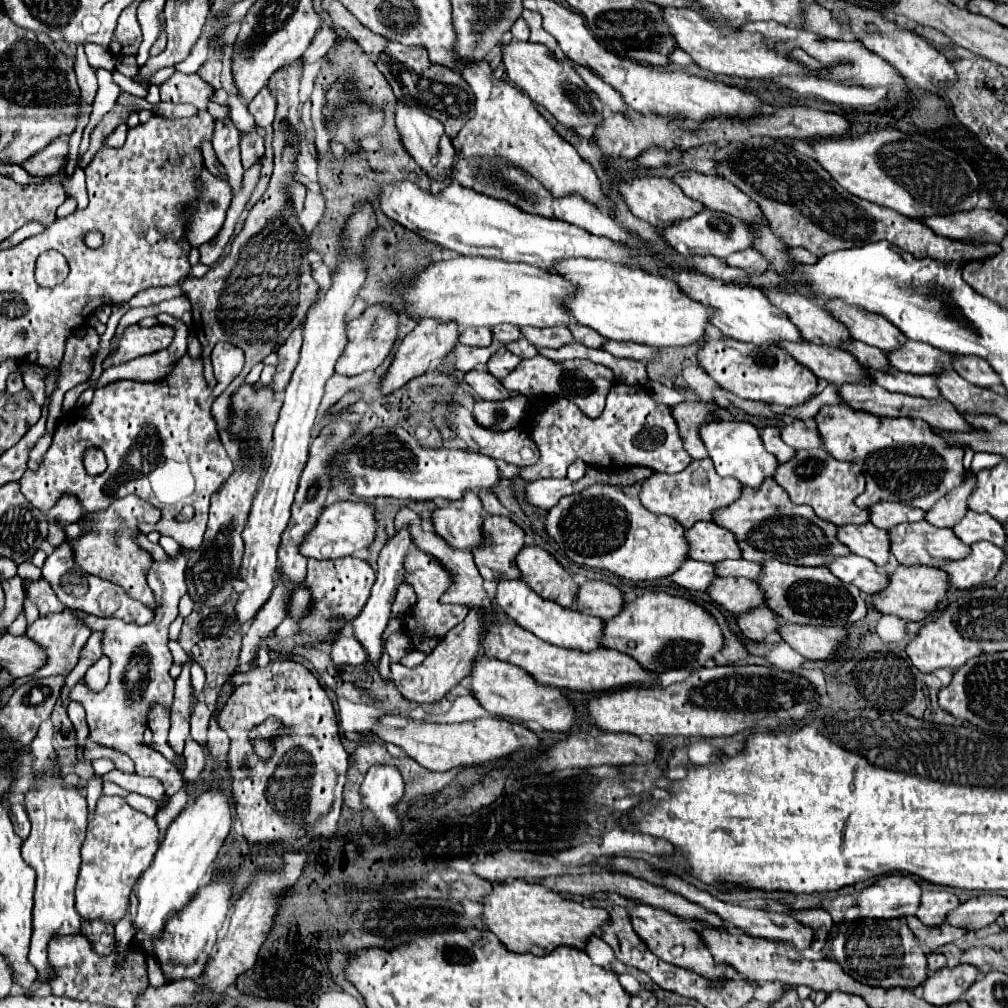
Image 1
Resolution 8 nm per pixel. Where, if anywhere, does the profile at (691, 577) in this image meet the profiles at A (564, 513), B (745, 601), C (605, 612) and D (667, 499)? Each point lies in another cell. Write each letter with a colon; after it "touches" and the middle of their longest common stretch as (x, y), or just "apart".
A: touches (678, 567)
B: touches (709, 582)
C: apart
D: apart

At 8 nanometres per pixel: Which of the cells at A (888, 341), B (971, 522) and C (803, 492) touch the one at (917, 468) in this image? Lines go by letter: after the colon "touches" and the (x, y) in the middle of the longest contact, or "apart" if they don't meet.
A: apart
B: apart
C: touches (859, 467)

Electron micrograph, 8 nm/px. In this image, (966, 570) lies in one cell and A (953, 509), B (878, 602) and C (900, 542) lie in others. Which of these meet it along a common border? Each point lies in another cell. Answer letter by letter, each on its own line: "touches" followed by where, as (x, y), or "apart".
A: apart
B: touches (947, 577)
C: touches (957, 559)

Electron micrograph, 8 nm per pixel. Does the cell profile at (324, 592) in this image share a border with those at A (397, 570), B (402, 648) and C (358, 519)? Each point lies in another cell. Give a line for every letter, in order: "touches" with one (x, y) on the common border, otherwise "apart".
A: touches (368, 598)
B: apart
C: touches (328, 559)

